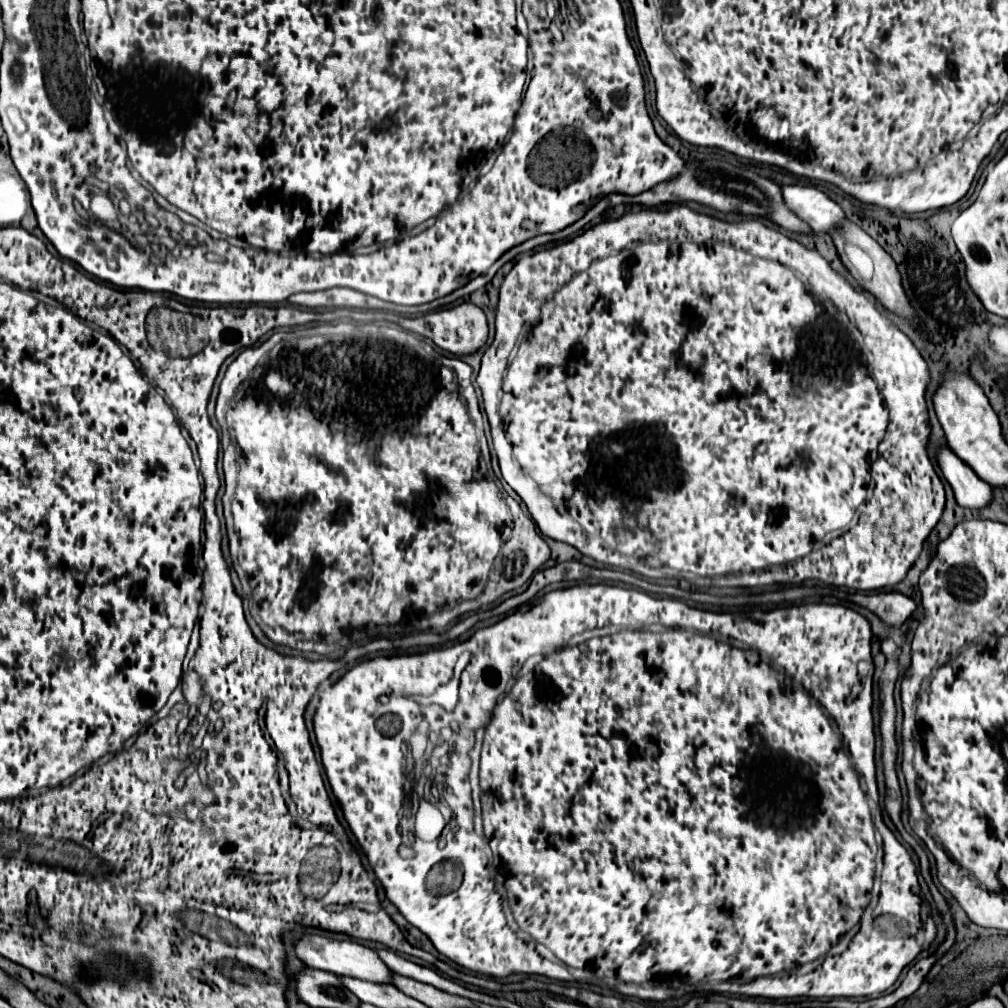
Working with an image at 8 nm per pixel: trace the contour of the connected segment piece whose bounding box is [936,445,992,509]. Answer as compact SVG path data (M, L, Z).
M940 445L936 451L936 461L946 481L952 485L956 501L962 507L982 509L988 505L992 495L990 485L984 483L952 449L948 449L946 445Z

